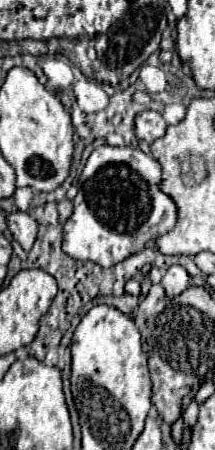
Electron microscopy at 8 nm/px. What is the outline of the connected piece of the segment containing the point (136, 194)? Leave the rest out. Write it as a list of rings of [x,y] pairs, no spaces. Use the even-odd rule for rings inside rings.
[[[98,146],[86,160],[86,166],[76,182],[78,194],[74,198],[74,212],[64,224],[64,242],[62,248],[68,256],[76,260],[90,260],[100,264],[102,268],[112,268],[128,256],[144,250],[154,244],[156,238],[166,234],[176,224],[176,204],[174,200],[160,190],[162,182],[162,166],[154,156],[144,154],[132,146]]]

